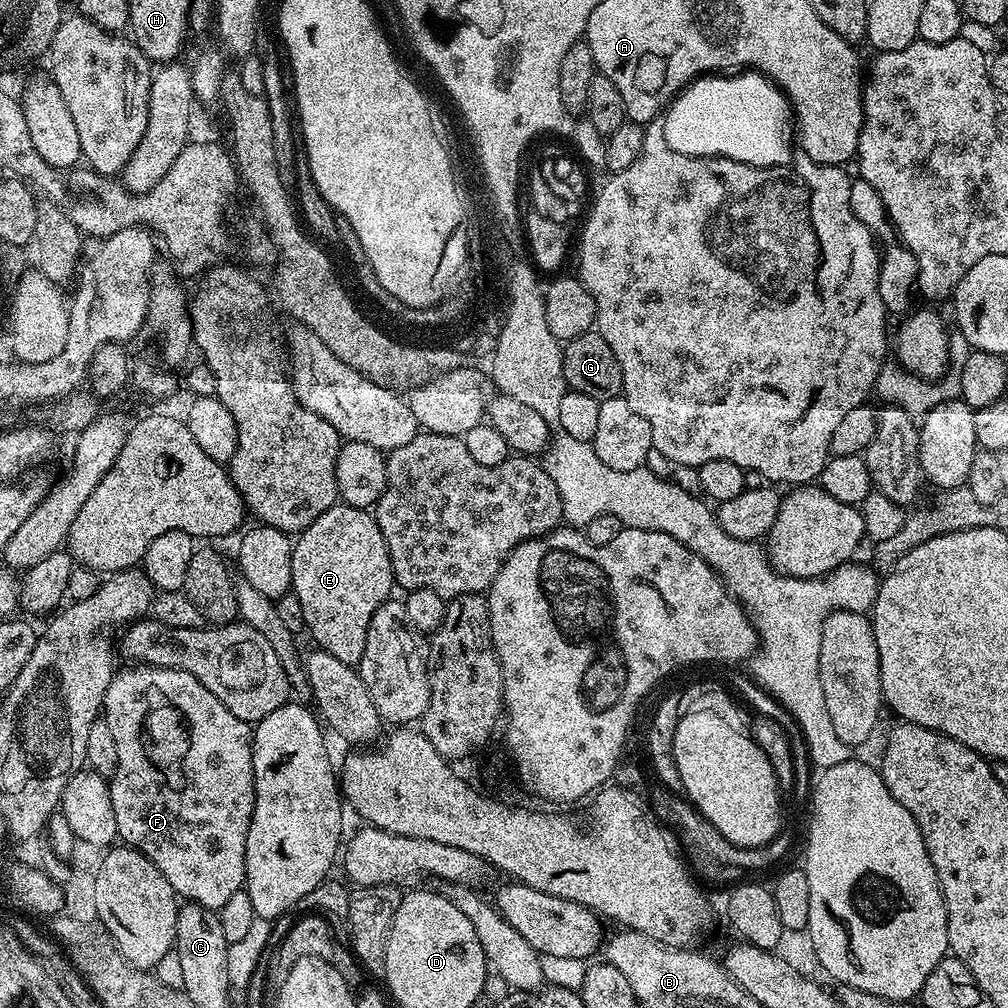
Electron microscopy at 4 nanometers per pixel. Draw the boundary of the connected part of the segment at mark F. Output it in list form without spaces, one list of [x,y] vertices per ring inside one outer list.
[[[149,664],[124,666],[113,676],[106,690],[102,719],[110,726],[110,734],[114,734],[114,743],[118,746],[118,770],[110,778],[110,802],[114,802],[114,822],[117,837],[127,847],[137,848],[143,856],[150,858],[162,874],[166,874],[166,882],[176,891],[177,897],[185,901],[201,904],[213,910],[226,906],[226,901],[235,892],[244,888],[244,867],[246,866],[246,834],[250,830],[250,818],[254,814],[256,791],[254,790],[254,762],[252,761],[253,729],[242,718],[234,718],[194,674],[186,674],[186,670],[173,668],[152,668]]]

